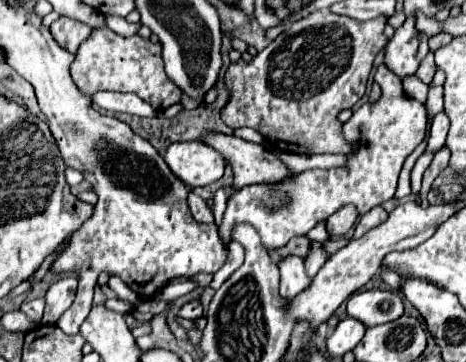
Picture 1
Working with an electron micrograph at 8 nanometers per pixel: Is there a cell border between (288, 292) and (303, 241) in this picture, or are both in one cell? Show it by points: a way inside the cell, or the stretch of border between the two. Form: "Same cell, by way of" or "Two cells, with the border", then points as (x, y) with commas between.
Two cells, with the border (282, 258), (286, 257), (286, 255), (298, 255), (299, 257), (305, 259)

